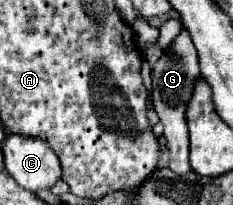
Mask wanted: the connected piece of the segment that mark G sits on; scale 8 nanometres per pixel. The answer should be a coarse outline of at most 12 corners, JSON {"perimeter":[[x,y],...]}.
{"perimeter":[[190,34],[152,66],[152,104],[170,170],[186,174],[186,106],[200,78]]}

